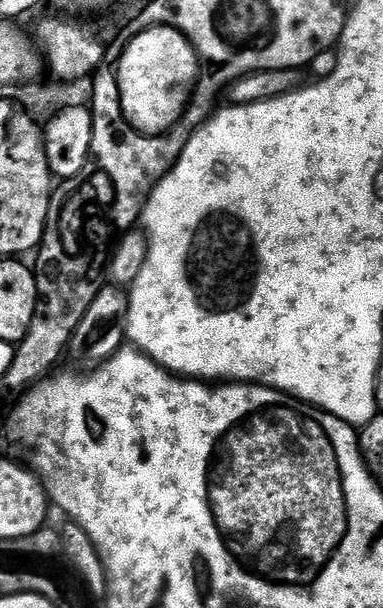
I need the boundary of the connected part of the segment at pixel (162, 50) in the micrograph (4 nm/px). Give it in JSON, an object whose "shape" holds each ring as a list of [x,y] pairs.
{"shape":[[[148,26],[122,52],[116,73],[121,87],[122,111],[128,124],[143,135],[164,135],[183,116],[190,87],[200,74],[201,62],[194,45],[174,26]]]}

